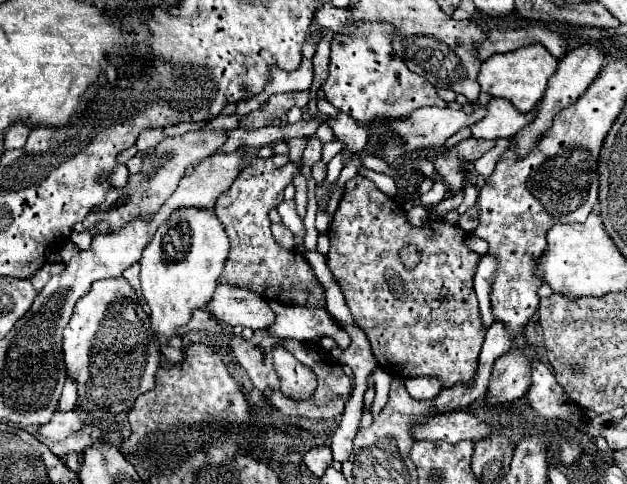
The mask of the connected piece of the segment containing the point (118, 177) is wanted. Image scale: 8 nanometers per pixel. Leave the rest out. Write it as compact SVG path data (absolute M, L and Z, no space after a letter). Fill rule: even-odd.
M117 165L117 167L113 169L113 173L109 175L109 179L112 180L111 183L113 186L121 188L121 185L127 183L127 175L129 175L127 167L125 167L125 165Z

